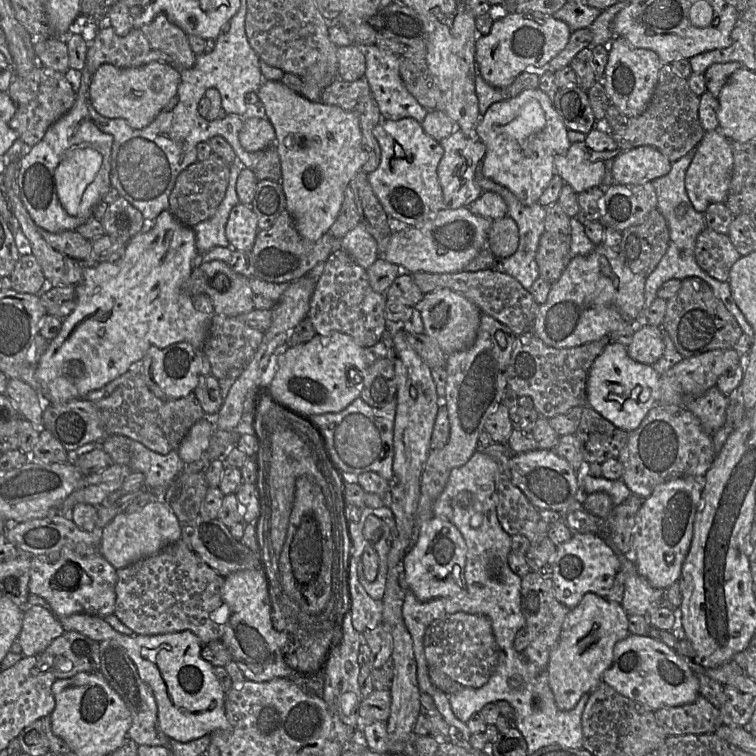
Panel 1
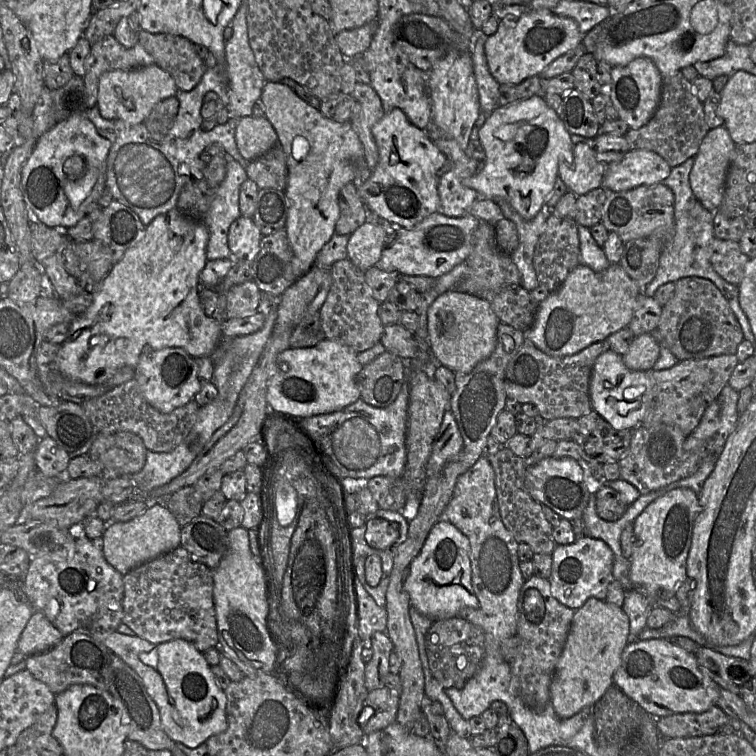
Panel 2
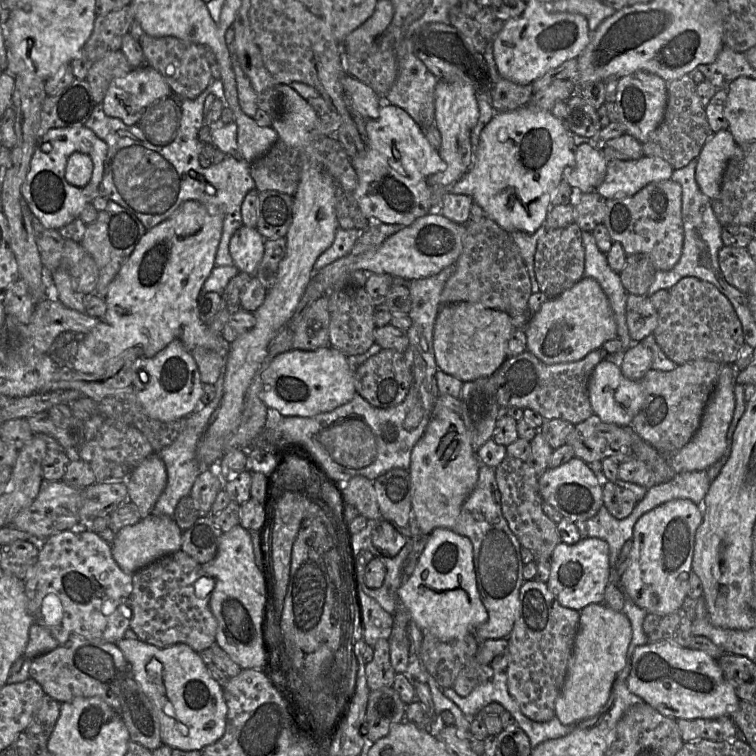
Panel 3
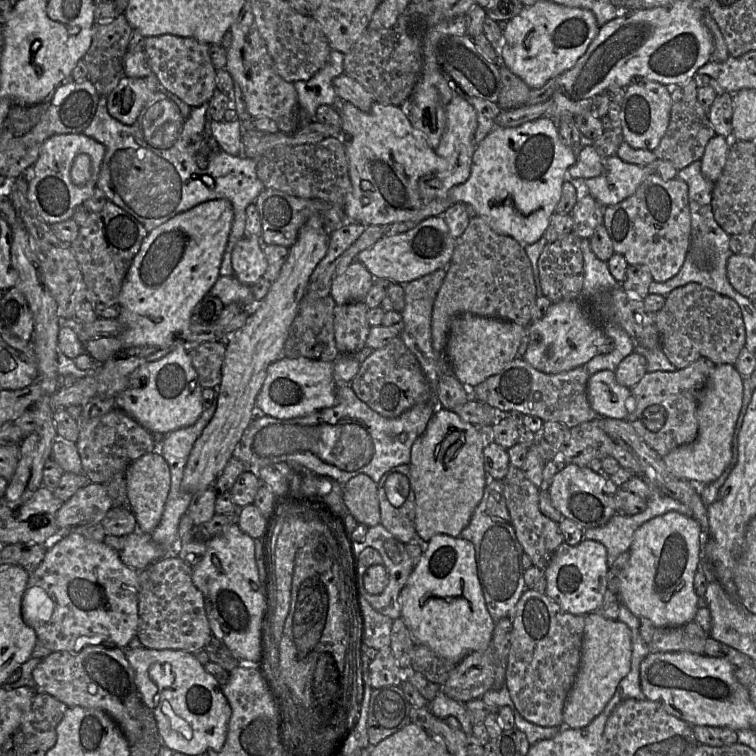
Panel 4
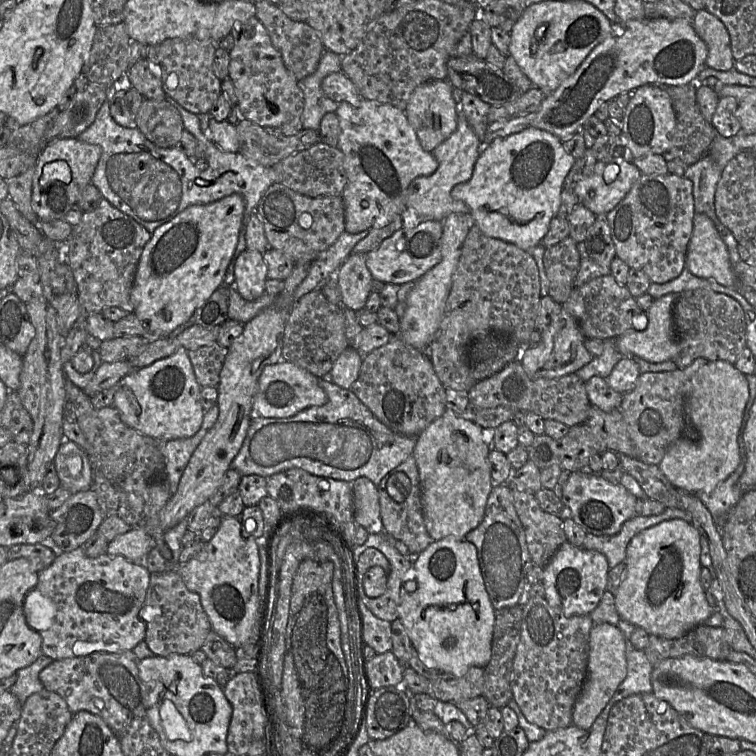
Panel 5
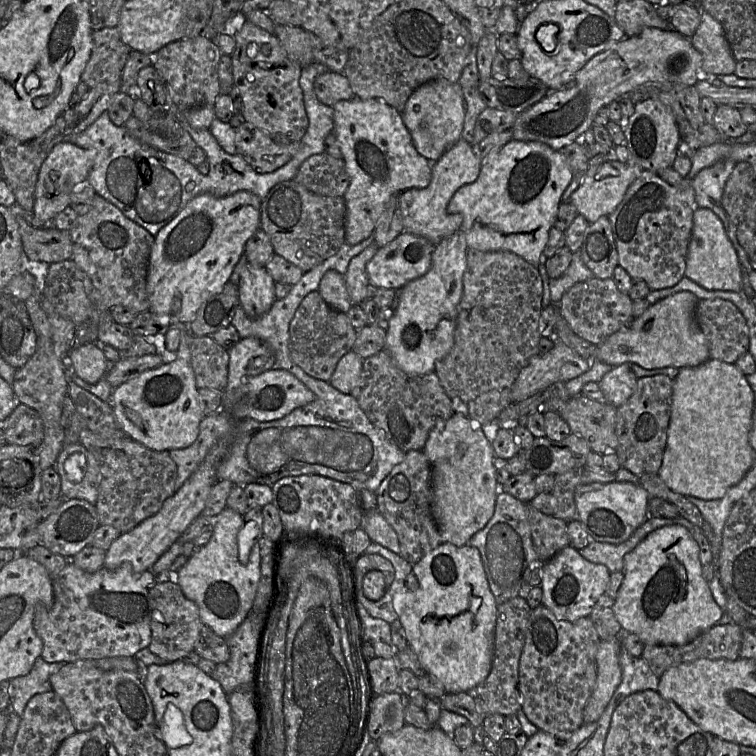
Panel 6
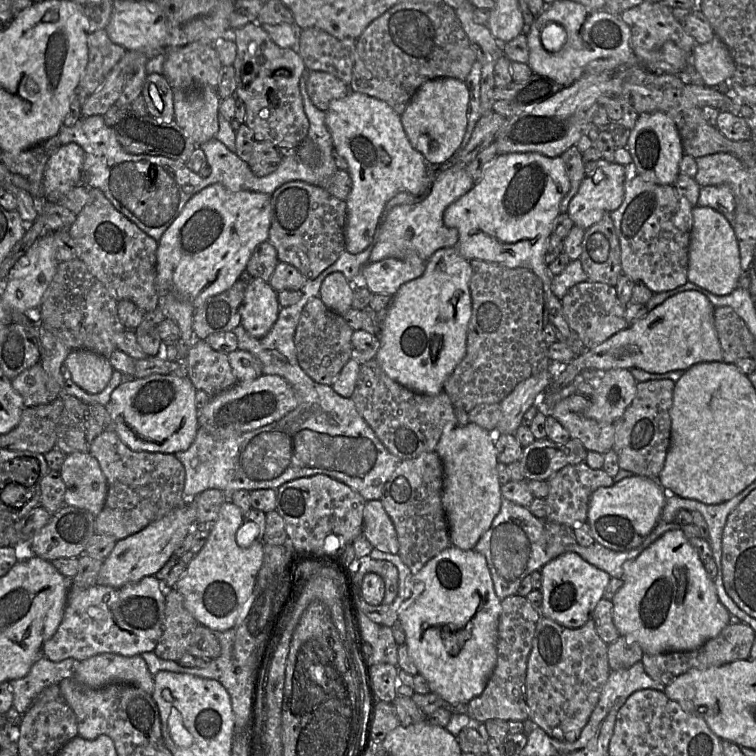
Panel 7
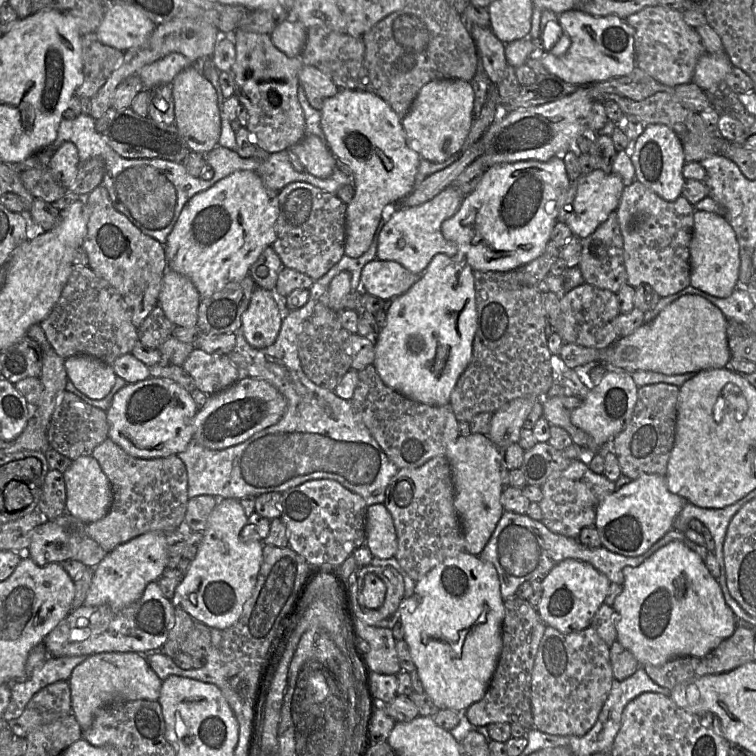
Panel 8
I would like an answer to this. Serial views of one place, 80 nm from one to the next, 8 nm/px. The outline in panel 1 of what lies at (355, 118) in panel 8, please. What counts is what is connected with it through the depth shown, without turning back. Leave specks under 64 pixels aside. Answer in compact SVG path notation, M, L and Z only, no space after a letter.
M413 118L381 120L373 130L381 149L378 168L368 174L368 181L386 214L407 226L424 223L444 209L438 178L438 165L444 155L440 143L429 136Z

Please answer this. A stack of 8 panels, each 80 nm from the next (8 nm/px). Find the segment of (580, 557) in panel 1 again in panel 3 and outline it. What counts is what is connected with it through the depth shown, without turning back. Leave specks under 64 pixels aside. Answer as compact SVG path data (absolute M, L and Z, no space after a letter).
M584 537L574 545L559 543L550 559L548 589L558 602L578 612L593 603L603 603L605 589L611 582L609 545L599 538Z

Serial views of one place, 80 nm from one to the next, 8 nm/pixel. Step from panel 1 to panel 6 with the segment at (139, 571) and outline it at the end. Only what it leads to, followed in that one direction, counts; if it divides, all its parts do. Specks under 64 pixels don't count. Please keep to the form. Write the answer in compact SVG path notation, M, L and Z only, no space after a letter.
M166 580L158 581L149 590L152 599L151 642L149 650L158 657L174 662L182 659L194 650L195 643L203 628L197 605L187 599L178 583Z

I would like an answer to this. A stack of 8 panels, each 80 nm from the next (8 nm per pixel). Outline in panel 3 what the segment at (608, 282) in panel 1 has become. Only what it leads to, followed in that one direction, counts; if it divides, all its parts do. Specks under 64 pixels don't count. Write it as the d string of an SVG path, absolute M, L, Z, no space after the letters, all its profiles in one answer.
M584 276L557 297L548 298L532 315L525 333L527 350L543 363L551 365L576 362L591 351L602 348L605 342L617 337L617 324L600 284Z

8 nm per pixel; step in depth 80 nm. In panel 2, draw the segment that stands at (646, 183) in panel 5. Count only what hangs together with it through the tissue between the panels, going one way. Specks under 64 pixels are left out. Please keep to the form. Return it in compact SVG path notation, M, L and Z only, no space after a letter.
M663 183L642 185L622 192L607 192L601 223L609 232L615 232L623 243L656 236L665 244L674 234L674 200L673 191Z

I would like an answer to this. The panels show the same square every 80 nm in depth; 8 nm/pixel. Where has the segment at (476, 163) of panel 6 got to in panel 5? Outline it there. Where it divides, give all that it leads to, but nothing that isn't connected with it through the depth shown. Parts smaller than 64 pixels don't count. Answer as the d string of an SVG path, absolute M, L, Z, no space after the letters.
M459 112L456 130L432 152L438 163L437 169L431 175L420 176L410 183L406 194L408 214L417 214L424 220L441 222L452 212L472 216L470 208L465 202L452 198L451 190L455 185L467 182L471 178L482 147L477 135Z

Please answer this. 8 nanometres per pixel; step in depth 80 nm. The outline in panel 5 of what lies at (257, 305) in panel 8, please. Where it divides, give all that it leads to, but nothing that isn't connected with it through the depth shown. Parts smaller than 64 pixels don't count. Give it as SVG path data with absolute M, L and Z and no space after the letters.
M246 248L237 257L234 272L234 287L245 300L256 300L265 293L268 268L261 252Z

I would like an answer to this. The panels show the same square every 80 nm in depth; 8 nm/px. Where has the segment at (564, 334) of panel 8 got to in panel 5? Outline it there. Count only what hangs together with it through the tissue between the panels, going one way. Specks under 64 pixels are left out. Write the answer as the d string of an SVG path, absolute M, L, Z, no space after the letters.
M611 274L575 287L562 307L576 320L587 339L616 339L629 330L641 331L647 326L647 317L639 308L636 298L625 285L617 283Z

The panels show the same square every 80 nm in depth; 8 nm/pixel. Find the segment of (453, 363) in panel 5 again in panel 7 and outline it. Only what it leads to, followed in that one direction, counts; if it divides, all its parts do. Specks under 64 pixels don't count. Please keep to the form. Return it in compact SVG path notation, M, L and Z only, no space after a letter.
M480 259L469 261L472 268L469 283L472 314L467 330L466 354L443 387L453 407L466 412L481 404L500 404L520 382L548 371L551 363L543 334L544 289L541 279L527 268L509 268Z

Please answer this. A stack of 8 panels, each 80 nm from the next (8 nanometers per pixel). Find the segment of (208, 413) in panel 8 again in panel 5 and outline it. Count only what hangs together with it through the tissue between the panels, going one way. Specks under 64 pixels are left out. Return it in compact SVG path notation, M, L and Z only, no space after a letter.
M280 361L266 366L262 371L253 400L253 411L260 417L287 418L306 408L324 405L327 400L318 377L293 363Z

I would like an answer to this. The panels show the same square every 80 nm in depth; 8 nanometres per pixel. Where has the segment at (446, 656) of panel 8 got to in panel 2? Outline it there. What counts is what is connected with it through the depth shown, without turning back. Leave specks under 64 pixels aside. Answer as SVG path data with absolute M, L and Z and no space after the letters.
M439 520L430 530L418 556L411 562L404 581L411 606L433 620L458 617L461 609L478 609L471 582L469 539L448 521Z

